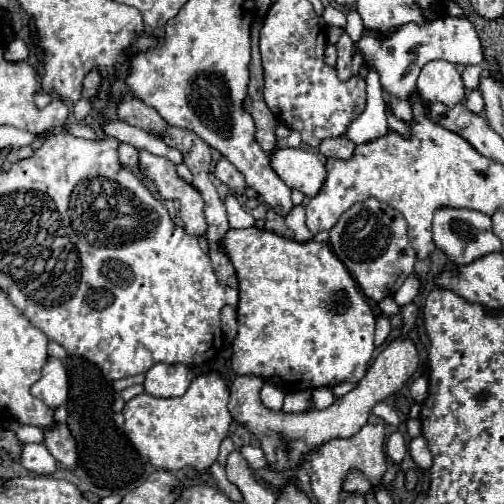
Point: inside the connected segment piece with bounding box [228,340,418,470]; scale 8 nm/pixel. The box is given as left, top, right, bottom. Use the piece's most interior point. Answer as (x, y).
(285, 438)

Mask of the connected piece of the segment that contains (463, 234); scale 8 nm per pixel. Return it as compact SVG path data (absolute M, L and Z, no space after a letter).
M438 208L434 212L432 220L432 232L434 232L434 242L436 246L458 266L470 264L472 260L490 254L490 252L500 252L502 244L492 232L492 220L488 214L476 212L476 210L466 210L466 208Z

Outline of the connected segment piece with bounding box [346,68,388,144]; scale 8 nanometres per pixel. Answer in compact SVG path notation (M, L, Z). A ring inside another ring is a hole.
M374 68L368 70L366 76L368 94L366 94L366 110L348 126L346 138L354 144L366 144L370 140L378 140L378 136L386 136L388 122L386 122L386 104L382 100L382 86L380 76Z

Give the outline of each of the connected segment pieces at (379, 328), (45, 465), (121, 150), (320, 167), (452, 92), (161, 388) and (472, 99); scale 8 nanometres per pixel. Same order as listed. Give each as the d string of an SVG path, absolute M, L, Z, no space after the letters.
M380 316L378 324L376 324L376 348L380 348L386 338L390 334L390 322L388 322L388 316Z
M24 444L20 462L32 474L52 474L56 470L56 460L44 444Z
M120 144L118 146L118 156L124 166L138 166L138 150L130 144Z
M278 148L270 154L274 172L304 196L316 196L326 180L326 168L310 148Z
M446 60L426 64L418 76L416 88L422 100L442 102L444 106L454 106L462 102L466 94L466 88L456 66Z
M156 364L146 372L144 388L158 398L176 398L186 394L192 380L194 372L184 364Z
M472 90L472 92L470 92L470 96L468 96L468 100L466 100L466 108L468 108L470 112L476 112L476 114L480 114L480 112L484 110L484 100L482 100L482 96L480 96L478 90Z

